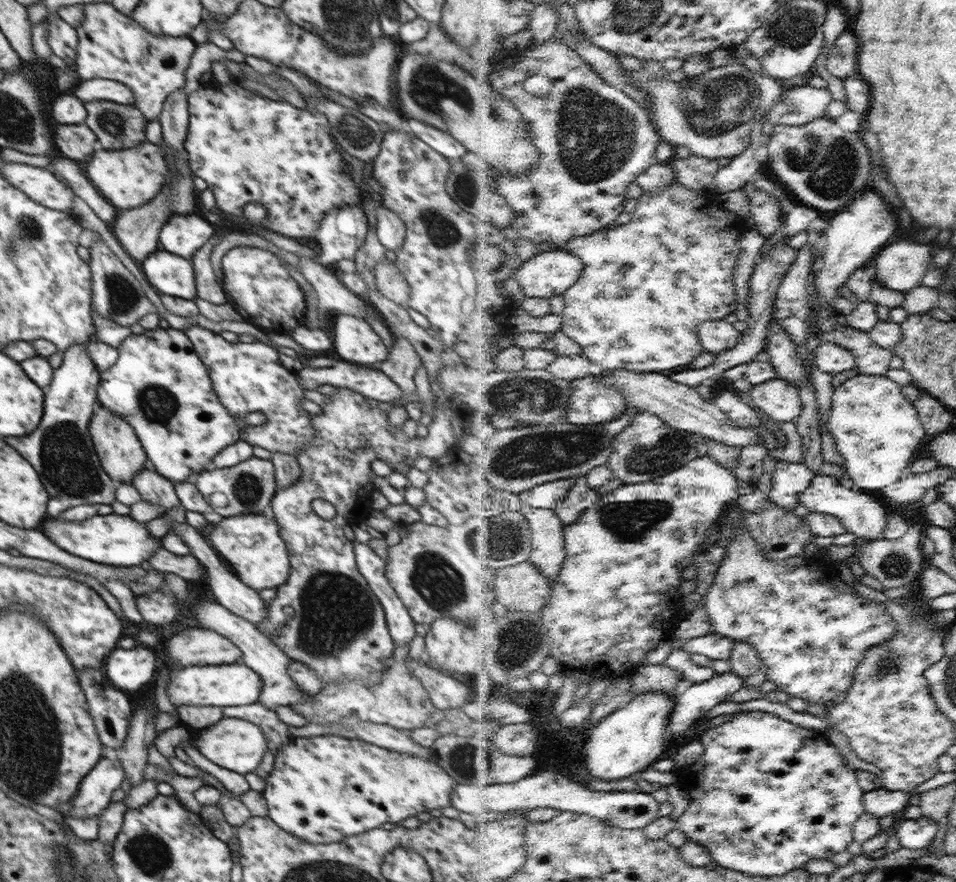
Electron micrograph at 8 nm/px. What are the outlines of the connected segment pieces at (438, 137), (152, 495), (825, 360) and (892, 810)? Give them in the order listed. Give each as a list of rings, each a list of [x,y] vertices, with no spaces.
[[[407,118],[407,121],[412,134],[428,144],[430,148],[436,150],[442,157],[454,160],[462,159],[467,155],[464,145],[460,144],[450,134],[418,119]]]
[[[146,467],[140,473],[136,473],[132,484],[142,495],[144,502],[162,506],[165,513],[172,507],[181,505],[175,494],[174,482],[158,474],[152,467]]]
[[[834,338],[824,340],[816,353],[818,353],[817,366],[820,370],[831,375],[857,368],[858,358],[856,354],[836,342]]]
[[[887,787],[867,792],[867,812],[880,819],[886,818],[888,814],[899,814],[908,808],[911,796],[912,794],[905,791],[890,791]]]

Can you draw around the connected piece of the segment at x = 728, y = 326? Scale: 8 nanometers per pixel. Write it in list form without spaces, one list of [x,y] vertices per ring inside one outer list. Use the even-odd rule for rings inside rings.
[[[725,319],[708,320],[702,323],[700,328],[701,341],[705,350],[717,355],[737,348],[744,333]]]

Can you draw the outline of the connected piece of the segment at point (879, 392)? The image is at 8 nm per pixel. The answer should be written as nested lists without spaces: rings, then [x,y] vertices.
[[[861,373],[835,389],[827,428],[844,456],[855,489],[878,494],[904,478],[906,470],[928,438],[917,403],[906,398],[904,387],[887,375]]]

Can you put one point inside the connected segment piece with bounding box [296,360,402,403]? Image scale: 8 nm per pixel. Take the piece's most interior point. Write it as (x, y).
(371, 383)

